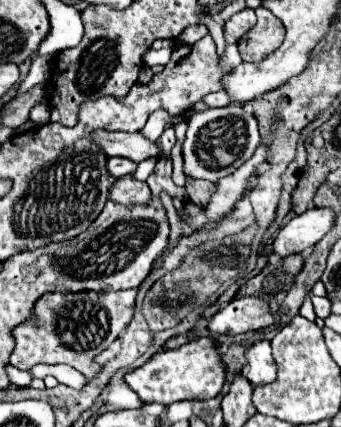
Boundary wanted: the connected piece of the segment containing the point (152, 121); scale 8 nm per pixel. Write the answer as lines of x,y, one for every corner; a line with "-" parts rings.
200,102
200,104
194,104
194,110
186,112
186,116
180,116
180,118
172,118
172,116
168,116
166,112
154,112
154,114
148,118
148,124
142,128
142,134
144,134
148,140
156,142
156,140
160,138
162,130
164,130
166,122
172,122
172,124
176,124
176,122
180,122
180,120
188,120
188,116
190,116
192,112
196,112
196,110
202,110
202,108
208,108
208,106
206,106
204,102

